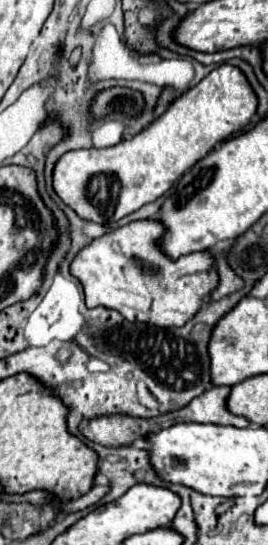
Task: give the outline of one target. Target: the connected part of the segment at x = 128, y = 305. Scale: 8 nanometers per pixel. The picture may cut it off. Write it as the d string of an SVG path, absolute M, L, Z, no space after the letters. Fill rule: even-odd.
M132 221L110 233L88 243L70 263L70 273L82 283L86 295L86 307L106 307L122 313L128 321L140 321L158 327L182 327L208 299L210 291L216 287L218 277L214 271L214 261L208 253L190 253L178 261L170 261L158 249L158 239L164 233L164 225L158 221Z

